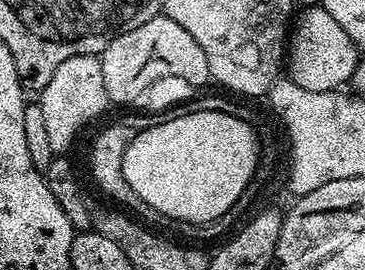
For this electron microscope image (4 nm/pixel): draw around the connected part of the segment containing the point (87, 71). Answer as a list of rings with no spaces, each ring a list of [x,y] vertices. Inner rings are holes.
[[[78,55],[69,57],[69,61],[61,61],[61,65],[57,65],[57,73],[53,73],[53,78],[49,80],[49,85],[38,92],[37,101],[41,105],[41,117],[45,117],[45,129],[52,152],[67,153],[71,142],[78,137],[79,130],[109,107],[99,56]]]

